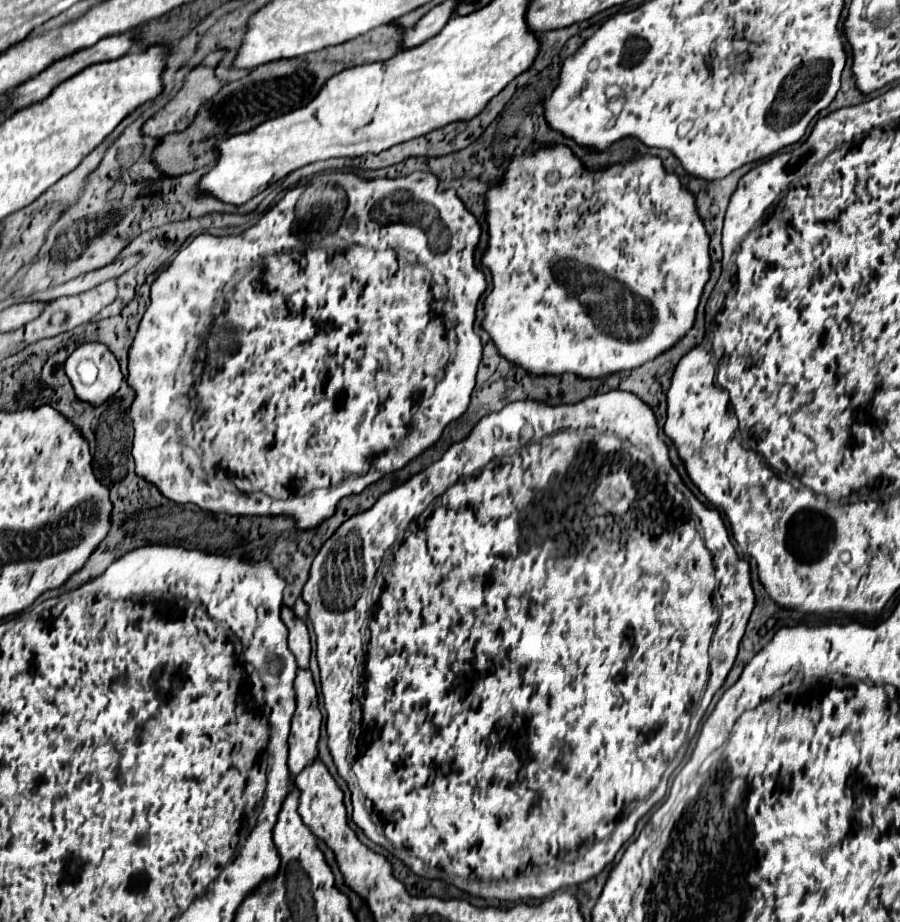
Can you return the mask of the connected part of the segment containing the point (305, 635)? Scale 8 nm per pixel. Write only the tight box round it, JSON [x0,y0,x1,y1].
[281,608,311,668]

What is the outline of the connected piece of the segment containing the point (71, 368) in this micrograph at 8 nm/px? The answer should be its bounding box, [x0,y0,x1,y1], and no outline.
[65,342,123,406]

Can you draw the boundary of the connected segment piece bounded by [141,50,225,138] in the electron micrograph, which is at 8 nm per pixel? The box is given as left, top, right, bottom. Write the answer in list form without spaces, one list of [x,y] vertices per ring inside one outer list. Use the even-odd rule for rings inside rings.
[[[217,50],[217,52],[209,54],[199,66],[195,66],[195,68],[189,72],[189,76],[187,76],[185,82],[183,82],[183,88],[175,94],[175,98],[169,100],[161,110],[157,110],[157,112],[155,112],[155,114],[143,124],[143,128],[141,128],[143,136],[163,138],[163,136],[167,136],[167,134],[173,134],[173,132],[181,132],[181,130],[185,130],[185,128],[193,122],[197,110],[199,110],[199,108],[201,108],[211,96],[215,96],[215,94],[219,92],[219,88],[223,86],[223,84],[215,78],[215,74],[213,74],[213,68],[215,68],[217,62],[223,58],[223,54],[225,54],[223,50]]]

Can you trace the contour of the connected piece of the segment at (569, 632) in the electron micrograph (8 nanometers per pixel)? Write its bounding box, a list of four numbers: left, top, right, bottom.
[303,390,755,902]

